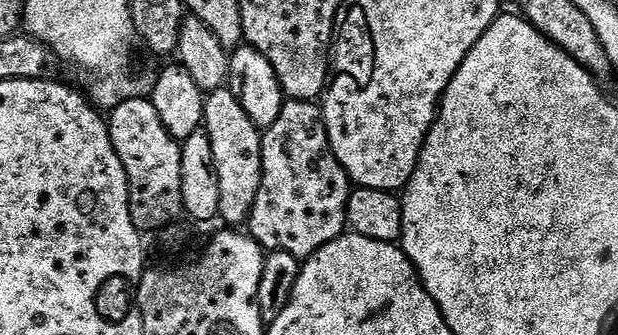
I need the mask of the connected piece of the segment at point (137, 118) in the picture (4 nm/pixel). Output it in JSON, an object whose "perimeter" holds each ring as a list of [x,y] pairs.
{"perimeter":[[[152,100],[125,101],[108,114],[107,124],[111,143],[125,168],[129,184],[131,219],[142,235],[156,229],[165,231],[183,217],[183,171],[181,147],[163,127],[163,119],[155,111]]]}

